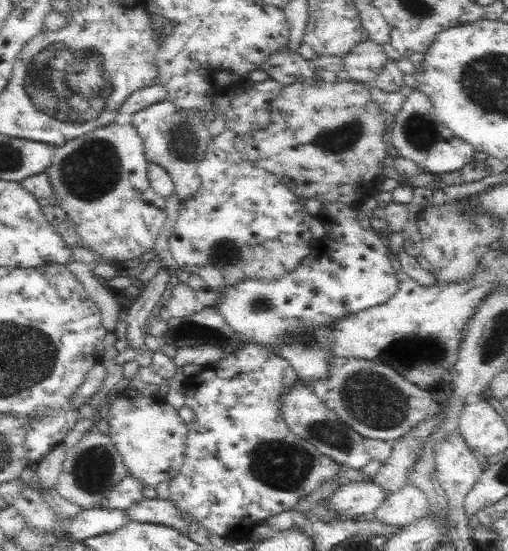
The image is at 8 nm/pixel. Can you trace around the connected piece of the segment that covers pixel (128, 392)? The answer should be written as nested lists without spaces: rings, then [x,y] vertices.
[[[133,384],[122,388],[107,420],[110,424],[108,435],[120,452],[129,475],[142,489],[170,482],[183,468],[188,426],[187,414],[182,409],[171,406],[153,391]]]

